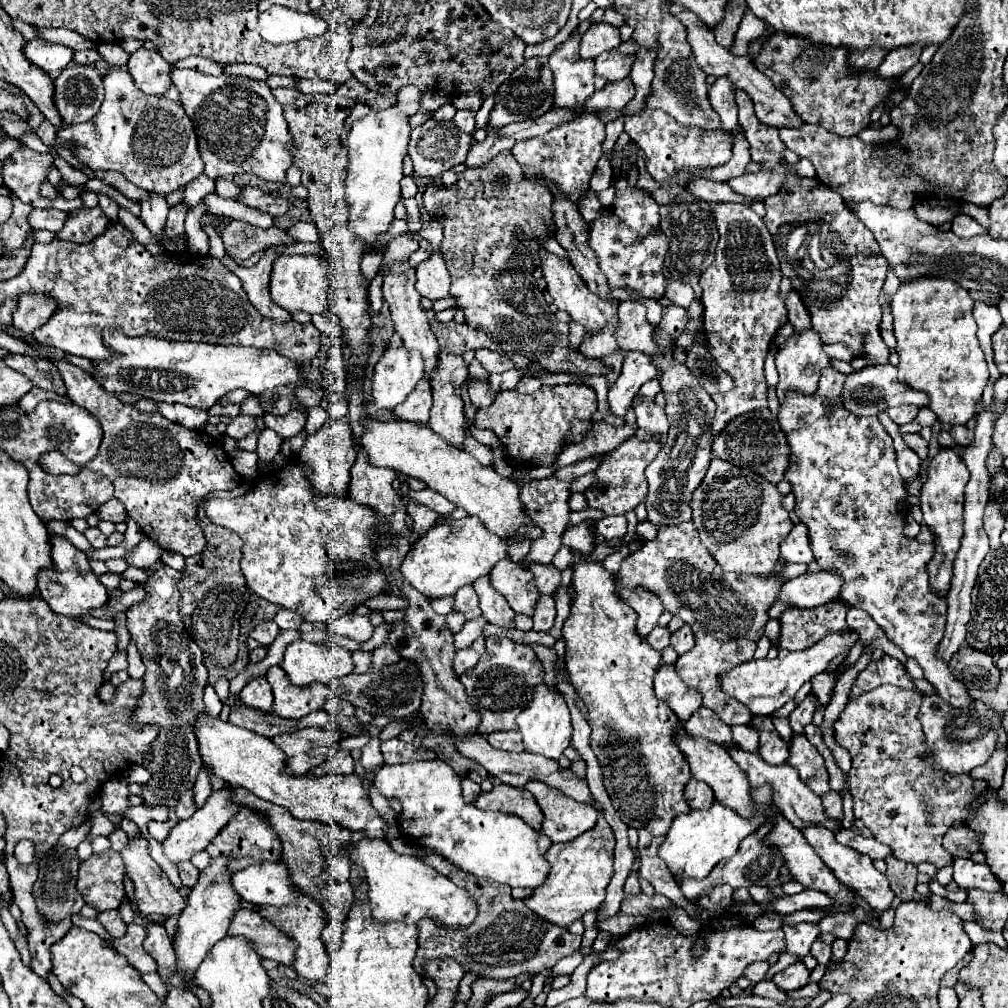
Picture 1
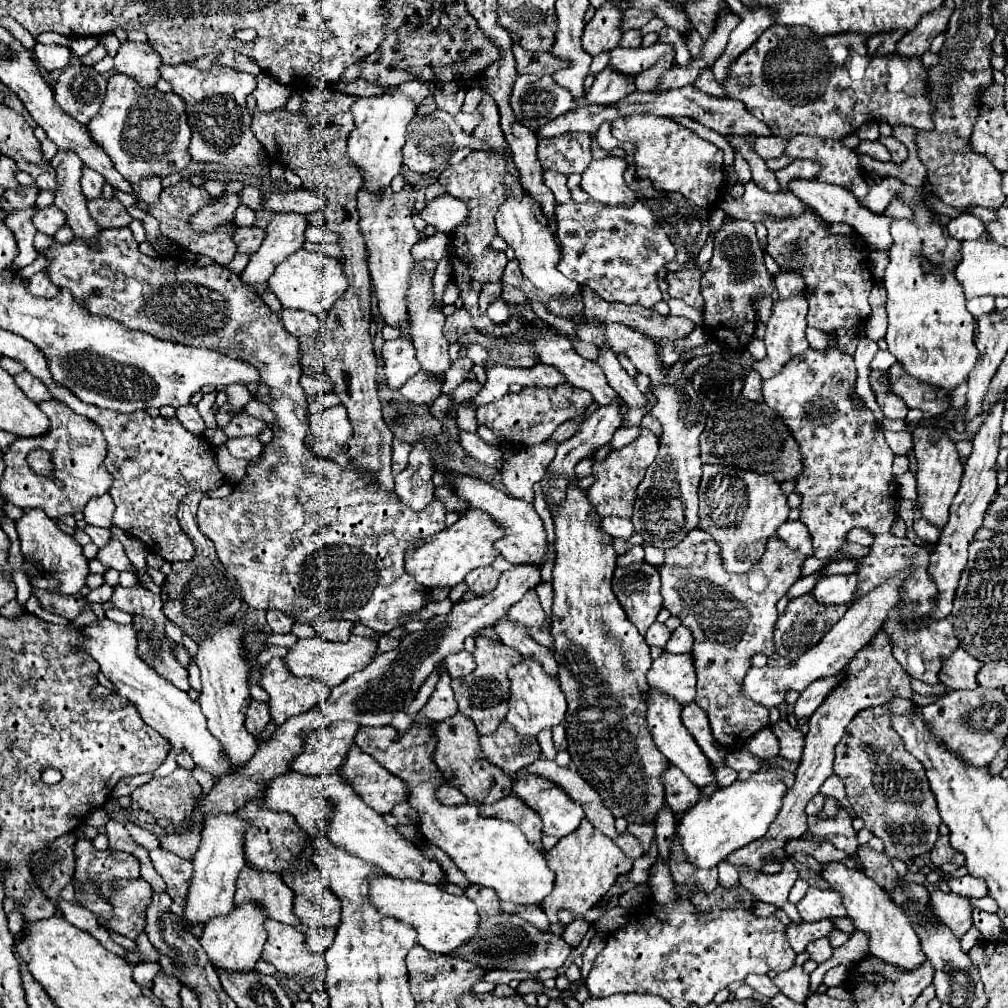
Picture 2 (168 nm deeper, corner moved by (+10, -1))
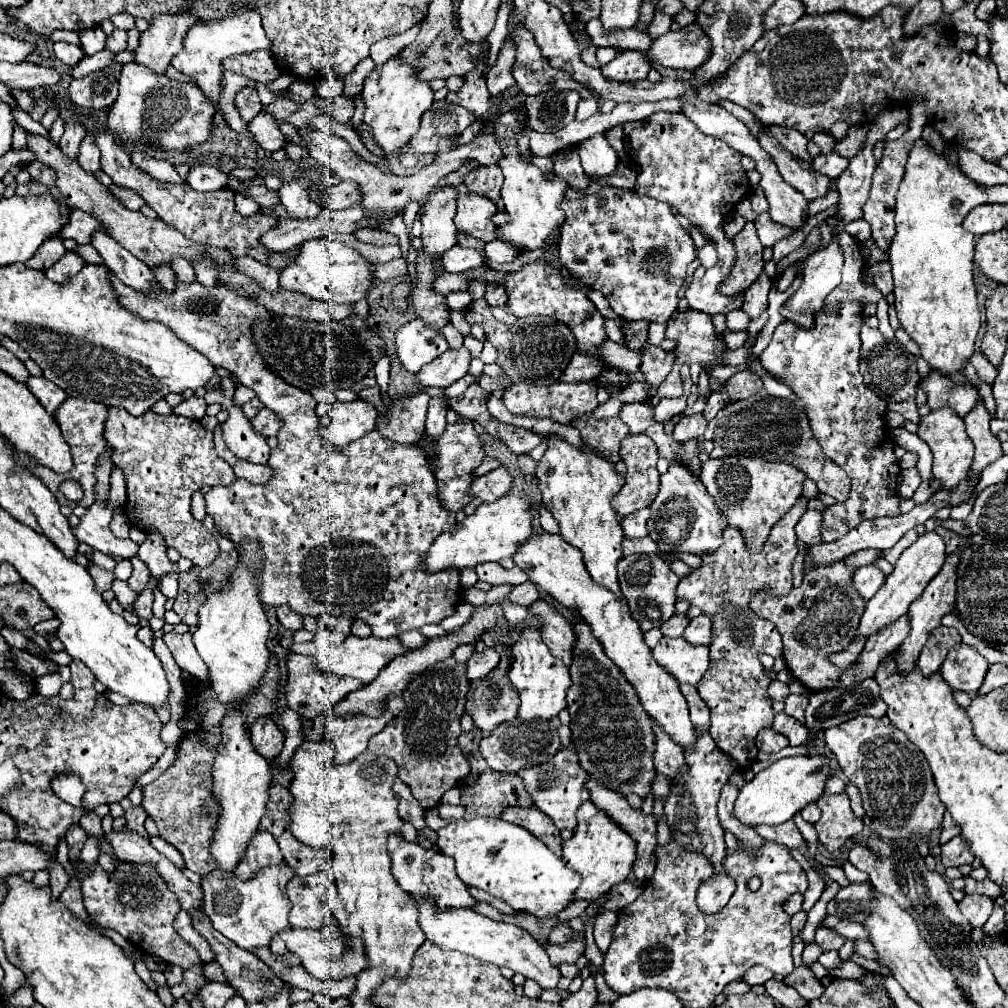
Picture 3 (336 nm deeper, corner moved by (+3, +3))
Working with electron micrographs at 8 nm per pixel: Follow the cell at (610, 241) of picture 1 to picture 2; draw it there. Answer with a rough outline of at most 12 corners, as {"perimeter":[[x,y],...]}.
{"perimeter":[[645,203],[555,207],[557,269],[653,309],[677,251]]}

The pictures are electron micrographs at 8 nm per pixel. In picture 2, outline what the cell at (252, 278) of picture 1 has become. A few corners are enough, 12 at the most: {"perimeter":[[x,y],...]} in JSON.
{"perimeter":[[275,213],[241,275],[257,295],[275,267],[303,247],[307,219]]}

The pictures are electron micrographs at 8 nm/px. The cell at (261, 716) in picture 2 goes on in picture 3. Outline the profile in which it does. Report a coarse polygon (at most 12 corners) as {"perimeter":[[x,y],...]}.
{"perimeter":[[270,715],[252,723],[256,751],[272,759],[282,751],[284,733]]}

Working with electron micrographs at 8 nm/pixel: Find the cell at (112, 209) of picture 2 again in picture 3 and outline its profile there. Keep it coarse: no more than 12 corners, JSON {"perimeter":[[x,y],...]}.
{"perimeter":[[112,185],[110,193],[116,195],[124,207],[136,211],[144,199],[134,191]]}

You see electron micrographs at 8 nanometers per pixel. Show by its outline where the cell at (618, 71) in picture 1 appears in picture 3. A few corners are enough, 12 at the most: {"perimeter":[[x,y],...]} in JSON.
{"perimeter":[[692,23],[652,41],[646,59],[694,69],[710,41]]}

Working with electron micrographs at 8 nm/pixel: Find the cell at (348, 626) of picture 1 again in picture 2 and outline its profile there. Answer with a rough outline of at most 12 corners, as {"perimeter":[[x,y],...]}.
{"perimeter":[[317,619],[317,635],[327,641],[347,641],[353,623]]}

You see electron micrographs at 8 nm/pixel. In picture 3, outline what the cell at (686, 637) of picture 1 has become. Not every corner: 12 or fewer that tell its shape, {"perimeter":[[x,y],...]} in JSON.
{"perimeter":[[698,615],[686,627],[692,645],[710,645],[710,619]]}

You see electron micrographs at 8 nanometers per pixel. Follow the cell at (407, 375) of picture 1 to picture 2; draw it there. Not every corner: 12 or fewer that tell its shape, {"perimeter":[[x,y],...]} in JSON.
{"perimeter":[[411,339],[385,341],[383,361],[389,389],[421,369]]}

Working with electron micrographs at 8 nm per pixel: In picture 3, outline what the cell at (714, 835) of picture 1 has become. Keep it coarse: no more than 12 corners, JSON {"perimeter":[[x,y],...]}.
{"perimeter":[[824,755],[784,757],[734,801],[746,827],[780,825],[818,801]]}

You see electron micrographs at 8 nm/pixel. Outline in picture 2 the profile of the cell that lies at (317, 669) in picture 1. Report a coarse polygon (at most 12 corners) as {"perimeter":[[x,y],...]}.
{"perimeter":[[375,637],[299,639],[285,663],[333,689],[377,655]]}

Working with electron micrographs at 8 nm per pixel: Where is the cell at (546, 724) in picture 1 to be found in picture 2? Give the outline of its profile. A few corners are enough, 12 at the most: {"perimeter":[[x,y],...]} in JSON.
{"perimeter":[[521,655],[509,669],[507,721],[521,735],[561,723],[557,677]]}

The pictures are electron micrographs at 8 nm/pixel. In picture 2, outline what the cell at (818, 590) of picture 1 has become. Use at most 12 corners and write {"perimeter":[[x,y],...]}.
{"perimeter":[[829,575],[813,587],[819,603],[849,605],[857,575]]}

